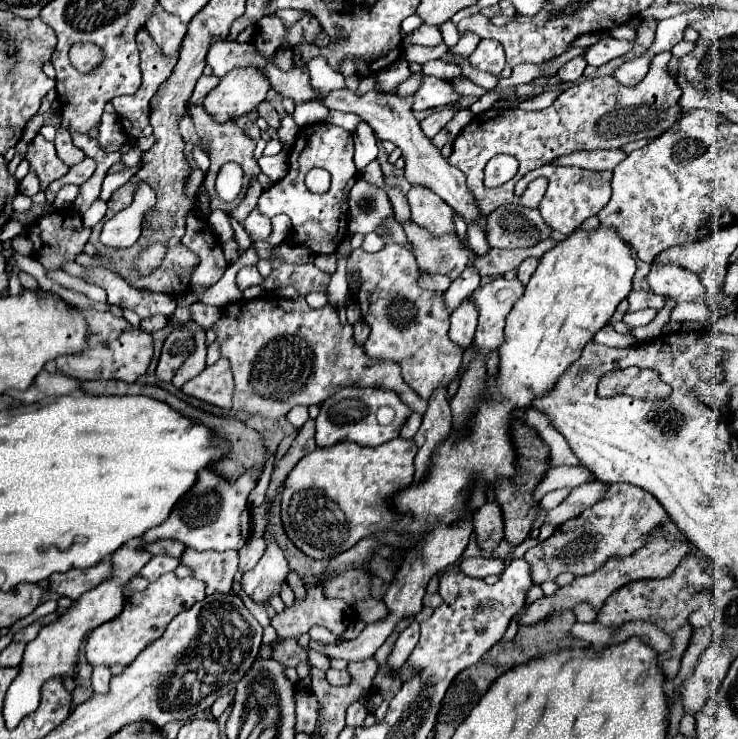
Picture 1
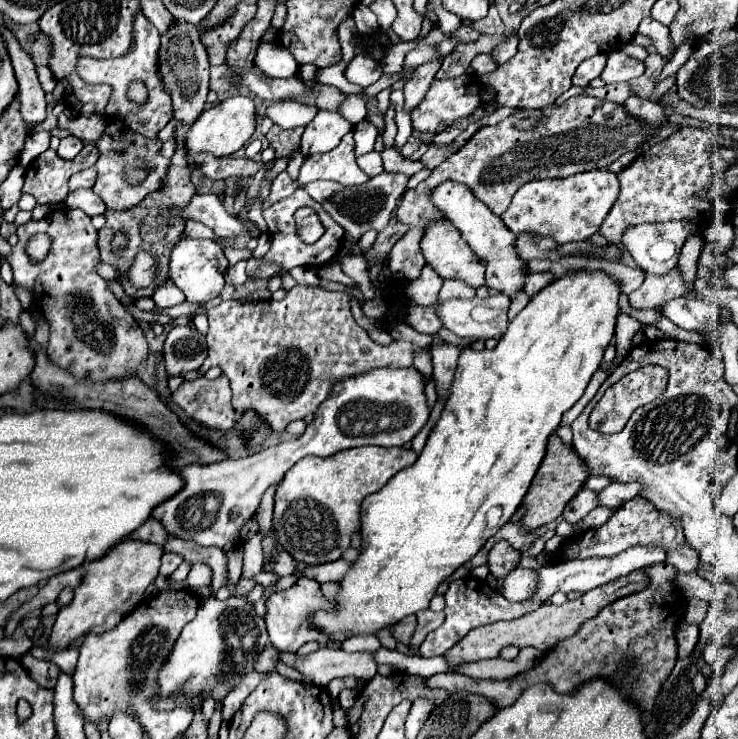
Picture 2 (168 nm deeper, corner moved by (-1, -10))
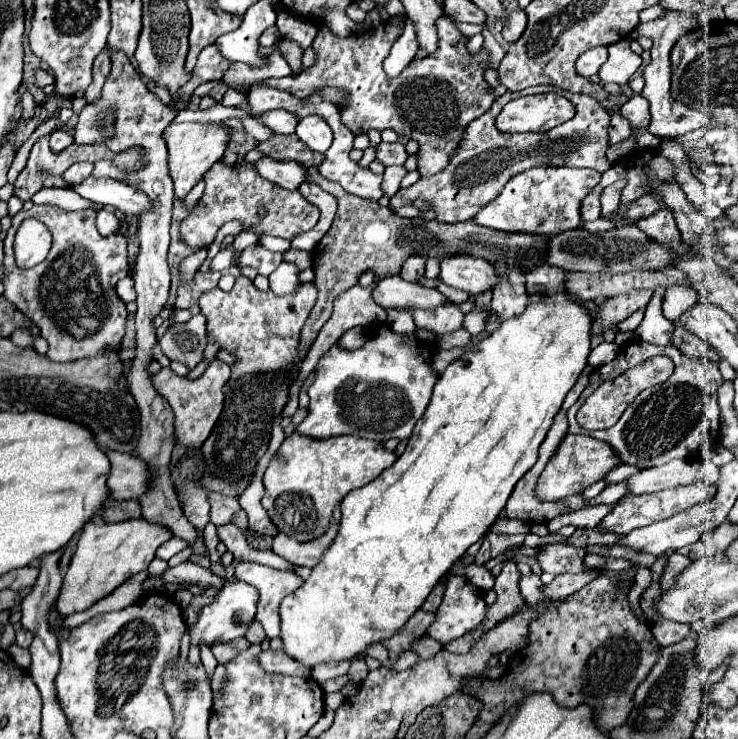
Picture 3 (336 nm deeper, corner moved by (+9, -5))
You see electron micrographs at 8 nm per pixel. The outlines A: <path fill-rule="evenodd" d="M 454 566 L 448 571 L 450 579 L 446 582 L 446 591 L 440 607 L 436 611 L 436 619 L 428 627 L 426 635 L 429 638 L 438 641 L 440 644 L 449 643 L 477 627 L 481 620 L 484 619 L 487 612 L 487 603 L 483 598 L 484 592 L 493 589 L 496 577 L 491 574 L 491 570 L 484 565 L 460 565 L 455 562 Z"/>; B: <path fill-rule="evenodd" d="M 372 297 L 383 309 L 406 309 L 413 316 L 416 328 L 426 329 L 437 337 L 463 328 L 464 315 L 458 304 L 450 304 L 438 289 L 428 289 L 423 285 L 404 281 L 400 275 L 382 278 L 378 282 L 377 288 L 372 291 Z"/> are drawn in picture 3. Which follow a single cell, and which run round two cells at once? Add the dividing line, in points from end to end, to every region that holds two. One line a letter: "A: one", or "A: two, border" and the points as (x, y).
A: two, border (450, 577), (454, 574), (460, 574), (483, 592)
B: two, border (448, 303), (438, 306), (433, 310), (405, 308)

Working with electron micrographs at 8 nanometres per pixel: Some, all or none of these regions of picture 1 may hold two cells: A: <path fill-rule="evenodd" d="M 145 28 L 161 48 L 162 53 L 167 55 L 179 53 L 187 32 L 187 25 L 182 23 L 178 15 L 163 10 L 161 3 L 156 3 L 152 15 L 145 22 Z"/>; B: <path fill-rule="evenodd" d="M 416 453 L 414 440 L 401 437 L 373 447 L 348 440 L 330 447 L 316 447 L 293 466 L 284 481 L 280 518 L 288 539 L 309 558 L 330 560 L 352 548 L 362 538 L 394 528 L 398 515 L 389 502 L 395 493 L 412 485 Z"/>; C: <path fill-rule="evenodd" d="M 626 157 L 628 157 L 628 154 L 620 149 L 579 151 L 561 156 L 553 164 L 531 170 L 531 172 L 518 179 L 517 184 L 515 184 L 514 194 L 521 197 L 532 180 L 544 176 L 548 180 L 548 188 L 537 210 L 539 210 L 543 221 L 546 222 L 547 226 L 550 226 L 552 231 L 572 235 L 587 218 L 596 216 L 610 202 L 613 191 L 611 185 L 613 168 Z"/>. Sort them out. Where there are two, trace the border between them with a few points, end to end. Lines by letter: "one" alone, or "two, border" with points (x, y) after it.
A: one
B: one
C: two, border (553, 164), (576, 165), (594, 170), (612, 170)

